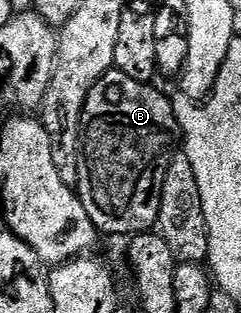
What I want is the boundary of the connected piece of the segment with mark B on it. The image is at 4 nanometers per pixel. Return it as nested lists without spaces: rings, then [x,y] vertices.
[[[111,69],[105,76],[101,76],[101,80],[97,80],[97,84],[93,84],[93,88],[89,92],[89,96],[85,100],[85,108],[83,109],[83,117],[81,119],[81,161],[79,164],[79,184],[77,193],[81,200],[81,204],[85,206],[85,210],[89,214],[95,228],[107,234],[127,234],[126,236],[134,236],[137,234],[146,234],[158,223],[159,209],[161,208],[161,188],[165,184],[165,172],[169,172],[169,164],[176,156],[177,145],[181,142],[181,131],[179,121],[175,115],[175,108],[172,99],[166,98],[161,91],[151,82],[138,82],[133,80],[133,76],[125,76],[125,72],[117,69]]]

